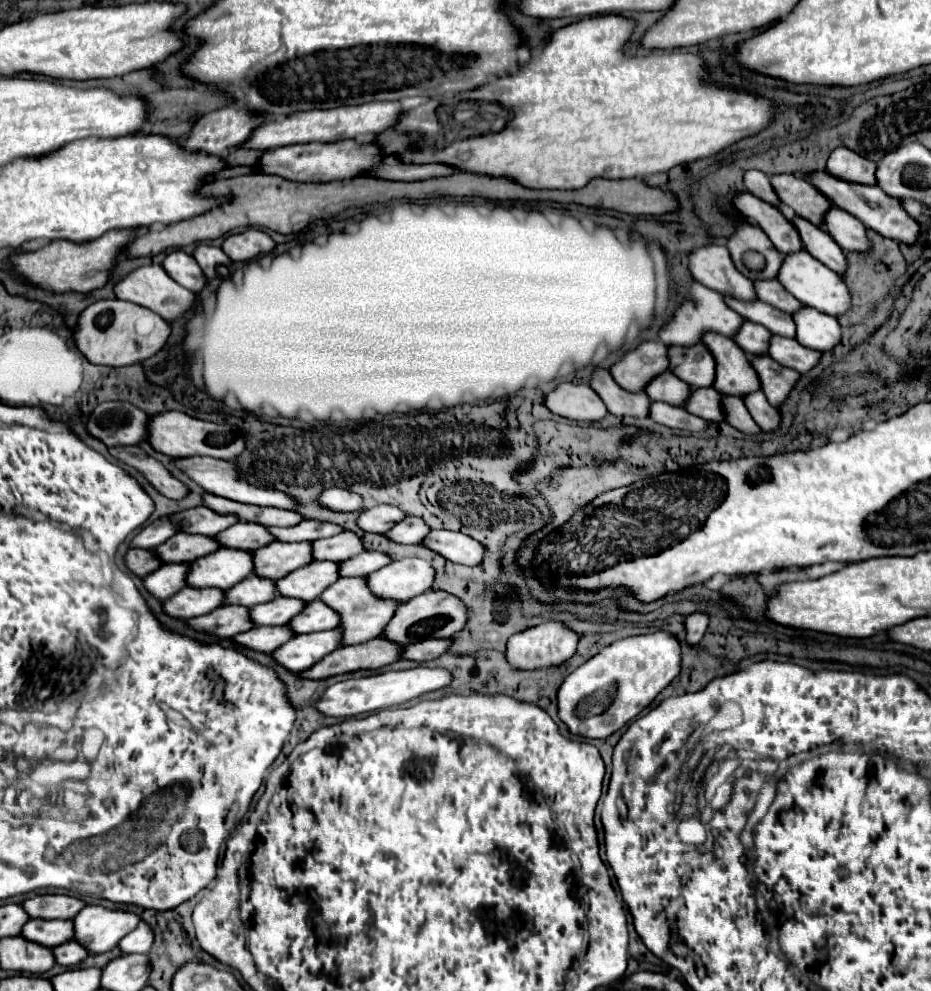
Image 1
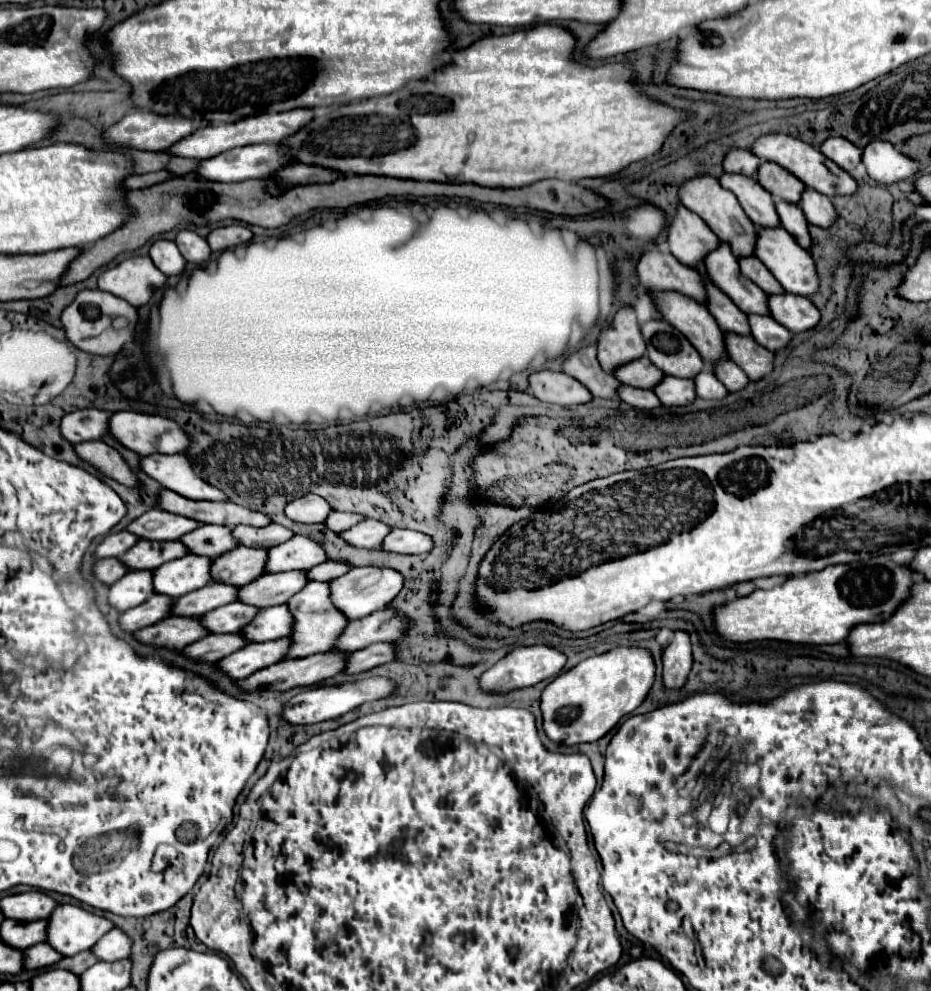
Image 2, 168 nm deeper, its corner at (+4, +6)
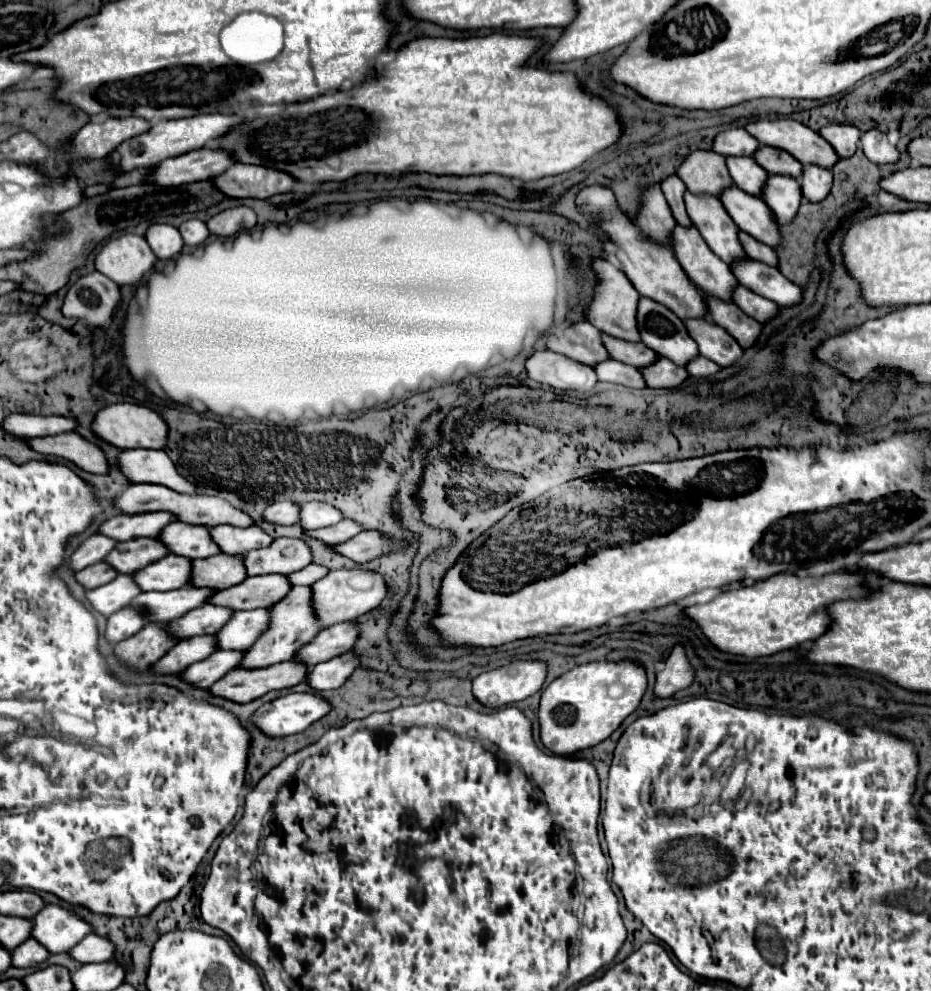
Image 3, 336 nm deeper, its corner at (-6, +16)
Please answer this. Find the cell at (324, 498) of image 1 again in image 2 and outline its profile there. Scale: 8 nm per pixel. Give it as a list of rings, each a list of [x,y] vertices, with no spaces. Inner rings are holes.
[[[305,494],[293,502],[289,502],[285,506],[285,514],[295,520],[295,522],[305,522],[305,524],[313,524],[313,522],[325,522],[325,518],[329,516],[333,508],[329,506],[329,502],[323,496],[317,494]]]

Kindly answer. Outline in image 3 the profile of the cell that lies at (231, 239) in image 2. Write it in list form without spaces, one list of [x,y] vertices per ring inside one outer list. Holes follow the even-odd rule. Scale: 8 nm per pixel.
[[[237,206],[237,208],[229,208],[223,210],[219,214],[215,214],[213,218],[207,220],[207,228],[211,234],[215,236],[233,236],[237,232],[249,230],[255,226],[255,212],[249,206]]]

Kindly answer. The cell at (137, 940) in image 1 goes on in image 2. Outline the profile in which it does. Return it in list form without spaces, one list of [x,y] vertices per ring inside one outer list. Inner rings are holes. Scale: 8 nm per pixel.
[[[113,928],[107,936],[103,936],[95,948],[93,948],[93,954],[99,958],[99,960],[105,960],[105,962],[115,962],[115,960],[121,960],[121,958],[127,958],[131,954],[131,946],[133,946],[133,940],[127,932],[123,932],[121,928]]]

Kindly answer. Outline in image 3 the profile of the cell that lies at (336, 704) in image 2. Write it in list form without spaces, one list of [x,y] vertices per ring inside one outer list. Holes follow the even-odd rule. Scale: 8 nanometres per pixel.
[[[299,692],[263,704],[251,720],[267,738],[285,738],[303,732],[327,712],[329,702],[325,698],[313,692]]]

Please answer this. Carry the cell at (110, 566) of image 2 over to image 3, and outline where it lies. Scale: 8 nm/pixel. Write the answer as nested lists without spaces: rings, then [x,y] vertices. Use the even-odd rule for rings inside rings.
[[[97,562],[81,572],[75,574],[77,582],[85,588],[85,590],[91,590],[91,588],[97,588],[97,586],[103,586],[107,582],[111,582],[113,578],[117,576],[117,572],[113,572],[113,568],[109,568],[105,562]]]

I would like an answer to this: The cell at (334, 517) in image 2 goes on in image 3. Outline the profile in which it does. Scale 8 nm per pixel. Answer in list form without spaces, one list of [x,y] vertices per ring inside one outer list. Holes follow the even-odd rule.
[[[305,502],[299,508],[301,508],[301,512],[299,512],[299,526],[305,528],[305,530],[333,526],[333,524],[337,524],[343,518],[335,508],[329,508],[329,504]]]

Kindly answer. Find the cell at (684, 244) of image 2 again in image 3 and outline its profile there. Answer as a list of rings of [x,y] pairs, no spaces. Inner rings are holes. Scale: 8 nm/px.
[[[673,174],[673,176],[667,176],[667,178],[661,182],[661,190],[663,190],[663,194],[665,194],[667,202],[669,202],[669,208],[671,208],[673,216],[675,216],[675,220],[677,220],[679,224],[683,224],[683,226],[689,226],[691,220],[689,220],[689,216],[687,216],[687,212],[685,212],[685,204],[683,204],[683,192],[685,192],[687,188],[685,188],[685,184],[681,182],[681,178],[677,178],[675,174]]]

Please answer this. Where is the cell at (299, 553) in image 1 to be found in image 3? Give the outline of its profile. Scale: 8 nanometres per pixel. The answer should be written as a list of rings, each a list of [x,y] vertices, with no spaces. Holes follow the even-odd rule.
[[[211,556],[205,560],[191,562],[191,586],[195,588],[217,588],[225,590],[245,580],[245,568],[241,568],[239,556]]]

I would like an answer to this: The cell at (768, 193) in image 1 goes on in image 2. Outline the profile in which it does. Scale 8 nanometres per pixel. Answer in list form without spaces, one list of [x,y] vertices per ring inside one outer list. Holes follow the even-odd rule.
[[[733,148],[727,152],[725,160],[723,160],[723,168],[729,174],[743,174],[749,178],[757,178],[757,168],[759,168],[761,160],[751,154],[749,150],[741,150],[741,148]]]

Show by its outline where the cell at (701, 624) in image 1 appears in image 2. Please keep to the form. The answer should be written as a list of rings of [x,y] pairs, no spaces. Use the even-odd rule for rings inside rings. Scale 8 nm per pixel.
[[[677,630],[671,644],[663,650],[663,684],[665,688],[683,688],[691,670],[691,640],[689,634]]]

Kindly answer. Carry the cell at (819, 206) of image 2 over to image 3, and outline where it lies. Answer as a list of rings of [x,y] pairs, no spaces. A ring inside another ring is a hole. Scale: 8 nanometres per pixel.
[[[817,164],[803,166],[801,190],[809,202],[821,202],[829,194],[831,184],[833,184],[833,174],[829,168],[821,168]]]

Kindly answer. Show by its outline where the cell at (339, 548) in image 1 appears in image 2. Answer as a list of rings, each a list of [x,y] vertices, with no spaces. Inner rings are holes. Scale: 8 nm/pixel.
[[[293,536],[291,540],[269,550],[267,572],[311,570],[313,566],[325,560],[327,560],[327,552],[319,542],[307,536]]]

